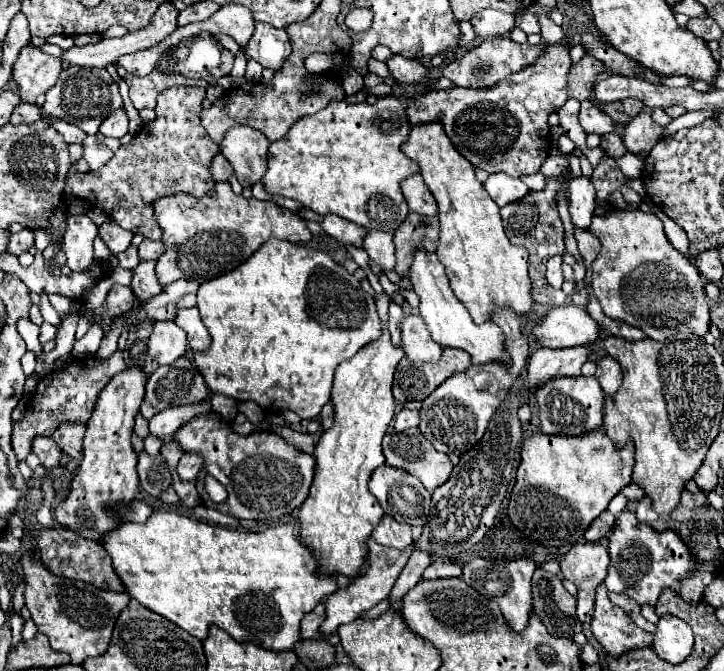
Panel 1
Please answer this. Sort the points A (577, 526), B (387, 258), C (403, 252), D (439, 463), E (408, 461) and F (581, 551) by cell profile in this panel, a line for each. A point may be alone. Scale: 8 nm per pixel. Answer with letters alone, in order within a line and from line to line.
A
B
C
D E
F

